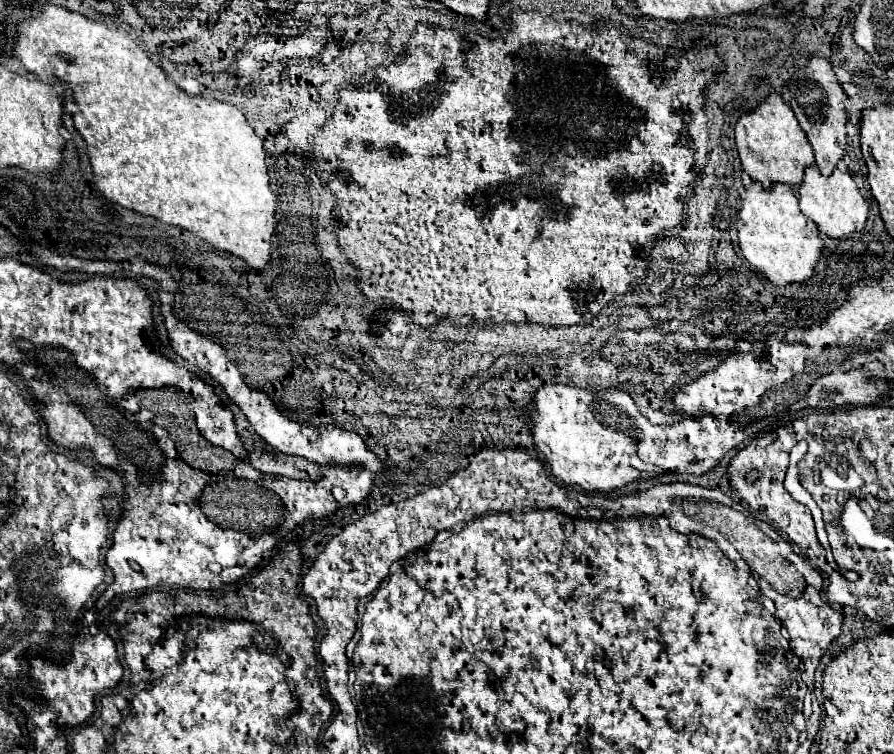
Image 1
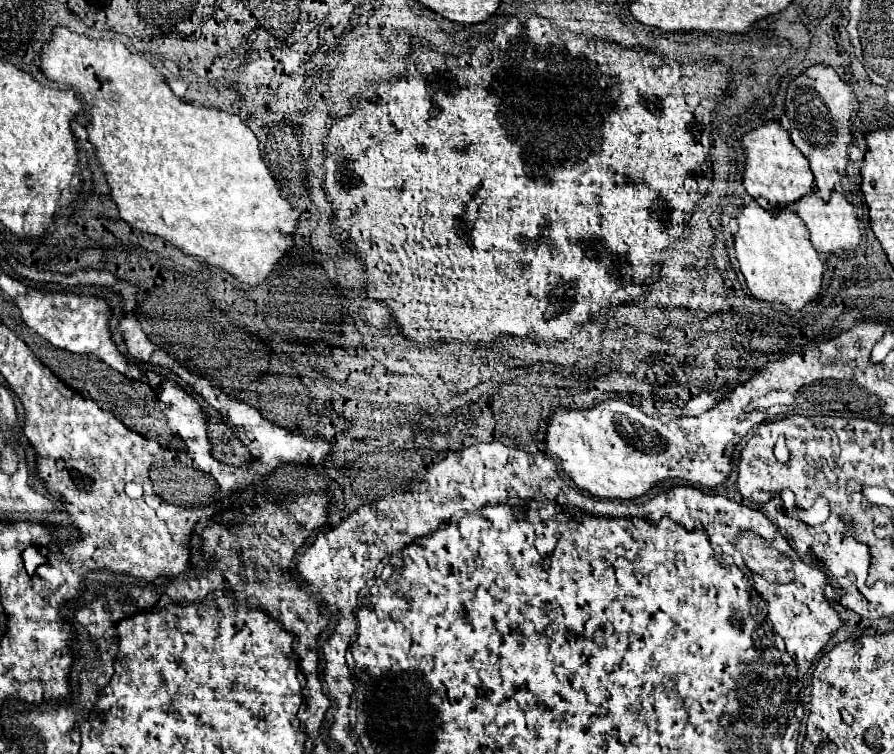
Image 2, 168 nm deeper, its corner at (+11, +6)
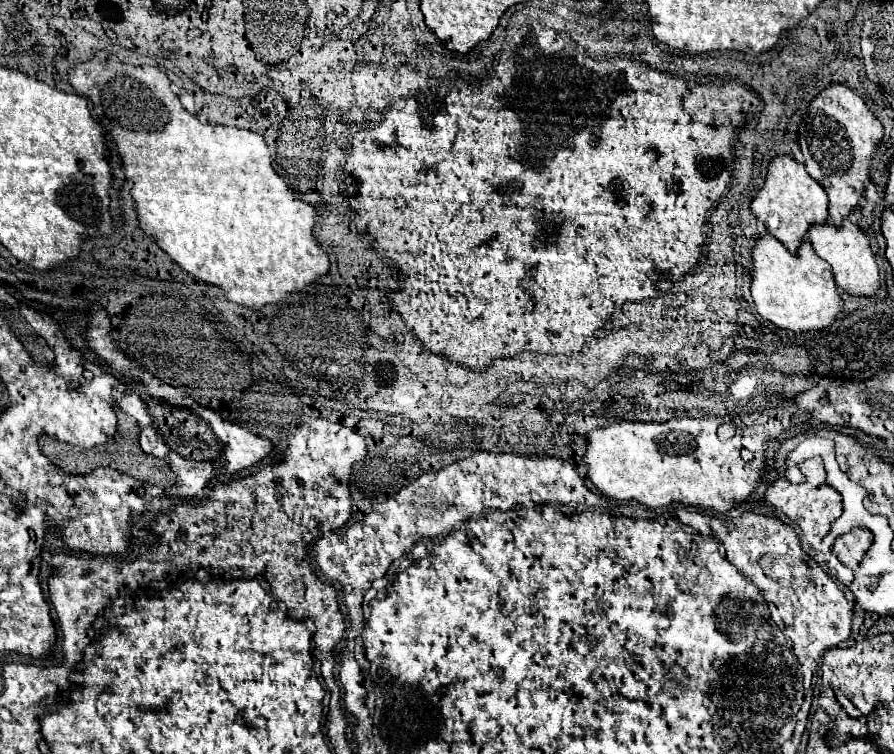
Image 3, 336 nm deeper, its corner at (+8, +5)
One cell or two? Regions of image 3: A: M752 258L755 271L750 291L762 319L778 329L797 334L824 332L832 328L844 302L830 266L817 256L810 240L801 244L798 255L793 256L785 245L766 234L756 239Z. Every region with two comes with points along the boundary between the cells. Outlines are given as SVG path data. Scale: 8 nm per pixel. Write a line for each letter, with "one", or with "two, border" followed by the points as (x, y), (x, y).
A: one

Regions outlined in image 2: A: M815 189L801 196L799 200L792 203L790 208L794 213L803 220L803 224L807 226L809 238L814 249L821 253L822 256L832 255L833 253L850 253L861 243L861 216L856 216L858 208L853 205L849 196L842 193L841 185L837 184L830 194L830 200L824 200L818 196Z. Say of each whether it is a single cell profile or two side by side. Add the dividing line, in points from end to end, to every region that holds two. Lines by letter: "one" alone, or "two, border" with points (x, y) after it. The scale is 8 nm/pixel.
A: one

